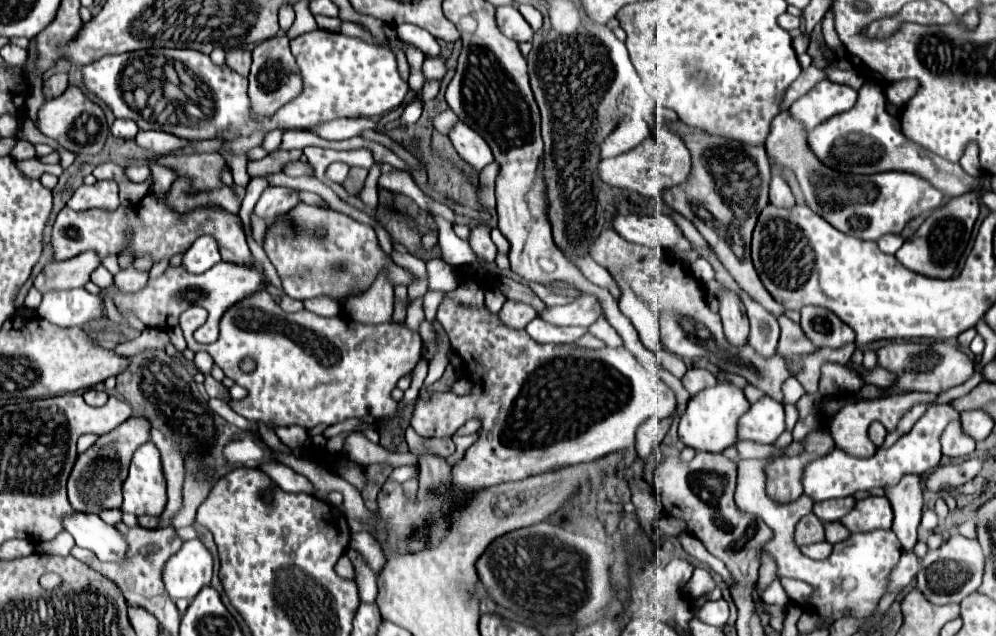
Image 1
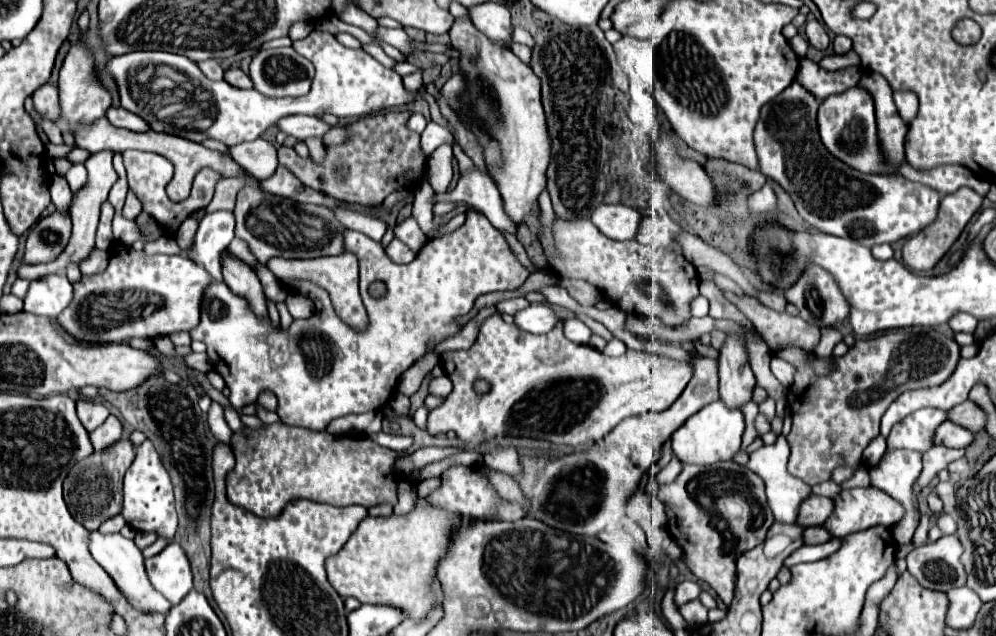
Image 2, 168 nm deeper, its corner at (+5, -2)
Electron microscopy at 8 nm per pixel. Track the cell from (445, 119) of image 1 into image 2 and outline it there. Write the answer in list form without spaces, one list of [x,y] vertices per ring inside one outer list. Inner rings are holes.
[[[443,144],[429,156],[427,172],[429,172],[427,180],[431,188],[435,192],[445,192],[453,178],[453,150],[449,144]]]

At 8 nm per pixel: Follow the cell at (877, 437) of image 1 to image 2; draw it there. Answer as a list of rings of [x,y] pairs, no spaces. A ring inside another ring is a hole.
[[[725,292],[741,314],[745,314],[767,342],[773,354],[795,366],[795,380],[789,386],[787,402],[791,406],[793,426],[787,436],[791,446],[789,472],[805,484],[821,484],[831,478],[839,466],[859,466],[865,446],[879,436],[879,420],[889,404],[905,390],[931,388],[943,384],[955,370],[959,346],[939,330],[913,332],[909,328],[893,330],[877,338],[855,340],[845,356],[829,356],[833,370],[817,376],[813,362],[819,360],[815,348],[819,344],[819,328],[799,316],[775,312],[753,296]]]

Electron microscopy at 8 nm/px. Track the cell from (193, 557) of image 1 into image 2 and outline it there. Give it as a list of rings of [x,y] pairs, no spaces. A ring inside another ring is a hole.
[[[177,542],[167,544],[157,556],[147,558],[145,564],[151,584],[171,604],[179,604],[181,598],[193,588],[193,574],[189,560]]]

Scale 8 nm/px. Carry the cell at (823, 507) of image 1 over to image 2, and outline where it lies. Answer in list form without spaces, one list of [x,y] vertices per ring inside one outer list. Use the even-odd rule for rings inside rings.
[[[809,494],[801,502],[801,506],[799,506],[795,524],[803,526],[803,528],[807,528],[807,526],[821,526],[827,520],[827,516],[831,514],[831,510],[833,510],[831,498],[817,496],[817,494]]]

